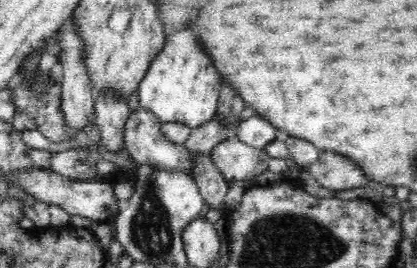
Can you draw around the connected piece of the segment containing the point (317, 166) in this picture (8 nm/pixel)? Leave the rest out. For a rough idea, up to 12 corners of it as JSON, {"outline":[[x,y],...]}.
{"outline":[[320,154],[308,164],[322,186],[352,190],[366,182],[356,162]]}

